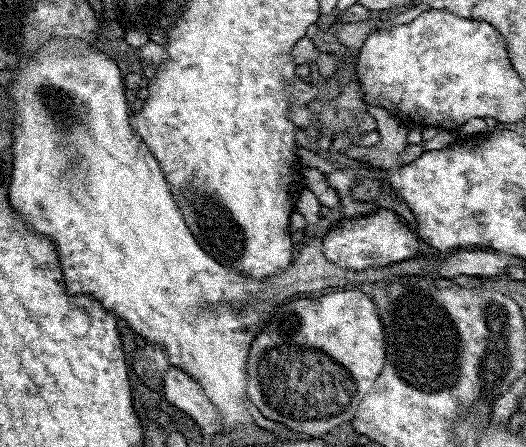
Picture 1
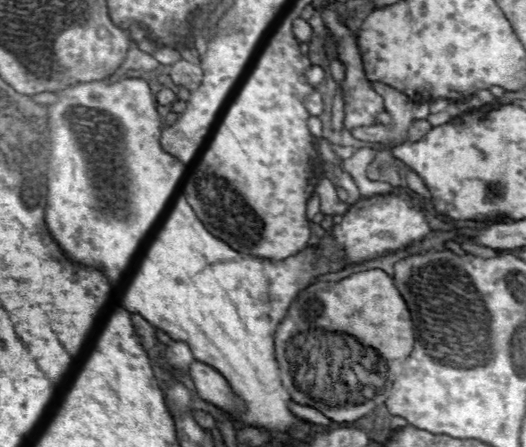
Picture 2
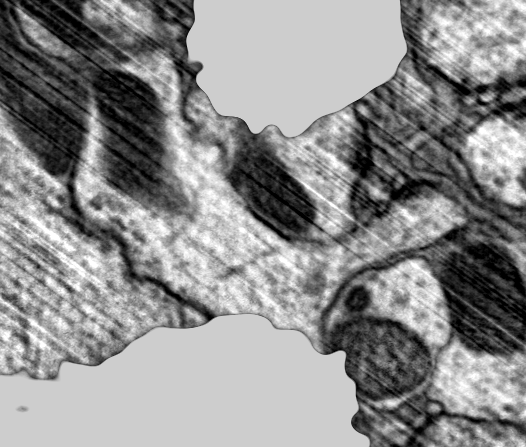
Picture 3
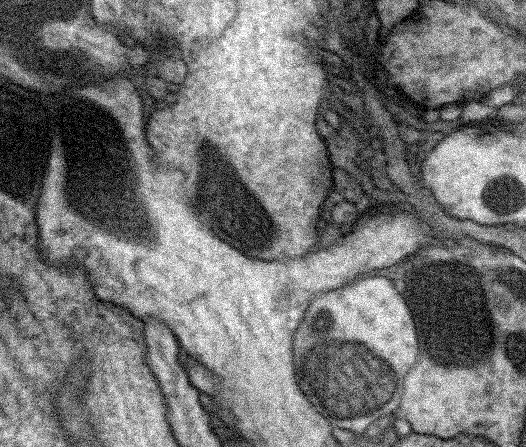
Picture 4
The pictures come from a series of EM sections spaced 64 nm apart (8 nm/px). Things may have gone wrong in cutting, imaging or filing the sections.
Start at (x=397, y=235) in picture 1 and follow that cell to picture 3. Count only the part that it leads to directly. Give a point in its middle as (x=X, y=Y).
(x=142, y=173)

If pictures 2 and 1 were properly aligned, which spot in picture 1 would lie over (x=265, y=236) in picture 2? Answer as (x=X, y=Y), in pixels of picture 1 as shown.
(x=249, y=249)

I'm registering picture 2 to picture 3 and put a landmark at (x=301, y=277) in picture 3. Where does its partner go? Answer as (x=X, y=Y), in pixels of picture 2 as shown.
(x=252, y=289)

